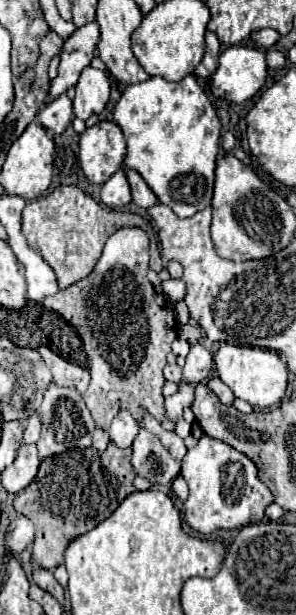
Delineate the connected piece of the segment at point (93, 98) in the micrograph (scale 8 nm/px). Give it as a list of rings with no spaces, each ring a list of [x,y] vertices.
[[[85,67],[77,81],[75,91],[77,91],[77,95],[73,99],[75,115],[79,119],[87,121],[91,115],[99,115],[105,109],[105,105],[109,101],[111,85],[101,69]]]

